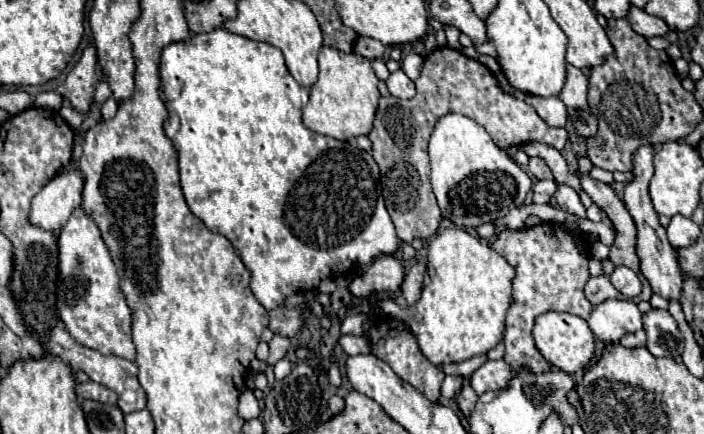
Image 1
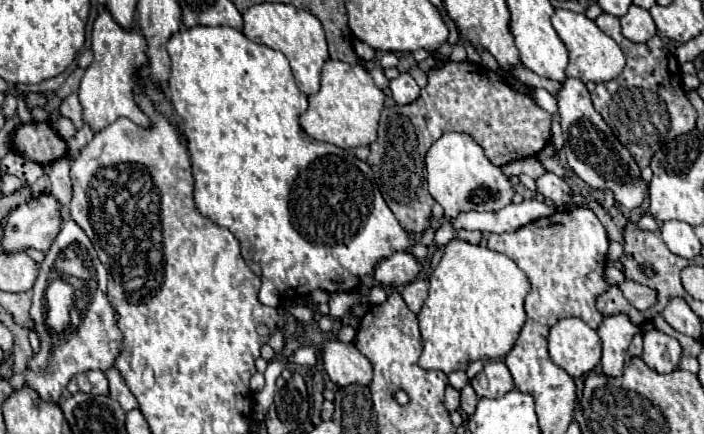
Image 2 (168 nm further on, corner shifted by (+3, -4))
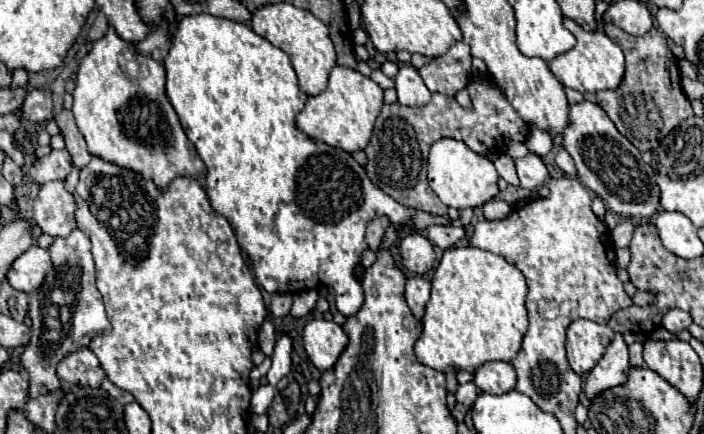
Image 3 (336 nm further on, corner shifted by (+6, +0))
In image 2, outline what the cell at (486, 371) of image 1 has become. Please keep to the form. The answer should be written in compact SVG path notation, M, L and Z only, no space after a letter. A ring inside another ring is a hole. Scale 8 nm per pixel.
M499 359L499 361L485 363L483 371L471 379L471 387L479 397L501 397L507 391L511 391L515 385L509 369Z

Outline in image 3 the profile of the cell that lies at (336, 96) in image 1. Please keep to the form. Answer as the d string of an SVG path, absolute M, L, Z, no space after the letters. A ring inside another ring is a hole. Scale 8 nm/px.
M336 65L330 73L326 91L316 97L308 97L306 107L296 117L296 129L312 139L324 141L330 147L338 147L348 153L362 151L372 137L372 129L382 105L384 91L380 89L380 85L354 69Z

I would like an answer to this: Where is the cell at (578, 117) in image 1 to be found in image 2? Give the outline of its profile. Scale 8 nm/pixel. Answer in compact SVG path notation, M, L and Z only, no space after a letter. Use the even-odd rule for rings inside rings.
M567 77L561 83L561 89L555 93L559 115L561 115L561 129L565 135L565 155L569 167L575 171L577 177L581 177L589 187L595 189L611 189L615 193L615 199L625 209L637 209L645 195L647 195L647 183L641 179L641 171L637 163L633 163L633 157L625 147L615 139L607 123L601 119L601 115L593 109L587 85L581 79Z

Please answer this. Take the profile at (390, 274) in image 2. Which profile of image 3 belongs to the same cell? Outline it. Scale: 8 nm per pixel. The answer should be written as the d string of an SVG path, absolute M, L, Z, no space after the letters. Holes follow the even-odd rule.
M414 231L402 239L400 257L402 257L404 269L424 275L428 269L432 269L432 265L436 261L436 251L426 235Z

